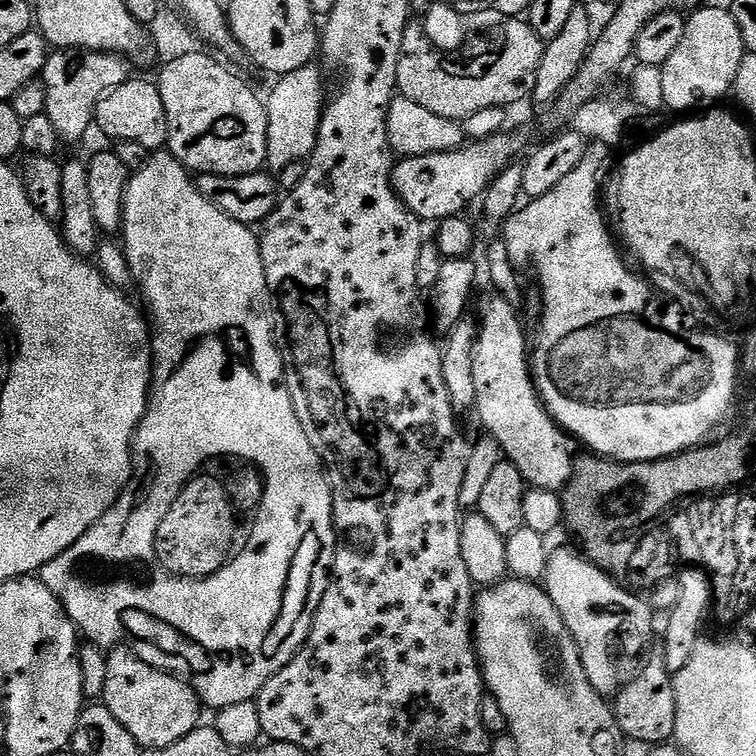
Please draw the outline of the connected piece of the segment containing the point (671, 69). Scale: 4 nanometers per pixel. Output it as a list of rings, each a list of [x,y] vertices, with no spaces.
[[[700,8],[691,17],[685,19],[682,39],[678,42],[678,47],[674,49],[674,54],[666,58],[666,62],[661,64],[660,77],[662,78],[662,98],[664,108],[680,112],[676,114],[692,114],[697,110],[707,109],[715,105],[724,95],[731,93],[736,87],[738,70],[742,66],[746,49],[742,42],[742,30],[738,30],[738,22],[734,22],[731,11],[724,8]]]

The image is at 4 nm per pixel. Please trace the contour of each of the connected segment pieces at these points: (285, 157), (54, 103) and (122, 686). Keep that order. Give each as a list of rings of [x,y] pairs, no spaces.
[[[315,63],[305,68],[287,72],[275,81],[272,93],[266,96],[268,110],[268,158],[267,167],[279,174],[291,164],[307,161],[318,142],[318,130],[324,117],[326,95],[324,96],[324,76],[316,69]]]
[[[62,48],[48,57],[42,73],[45,86],[45,113],[54,122],[61,141],[80,140],[88,131],[93,131],[96,107],[101,96],[122,86],[129,78],[129,61],[113,52],[87,52],[81,48]]]
[[[123,647],[111,649],[107,658],[106,690],[102,703],[114,718],[118,718],[118,722],[122,722],[141,749],[170,746],[186,738],[186,734],[193,732],[201,723],[200,699],[186,680],[142,662]]]

